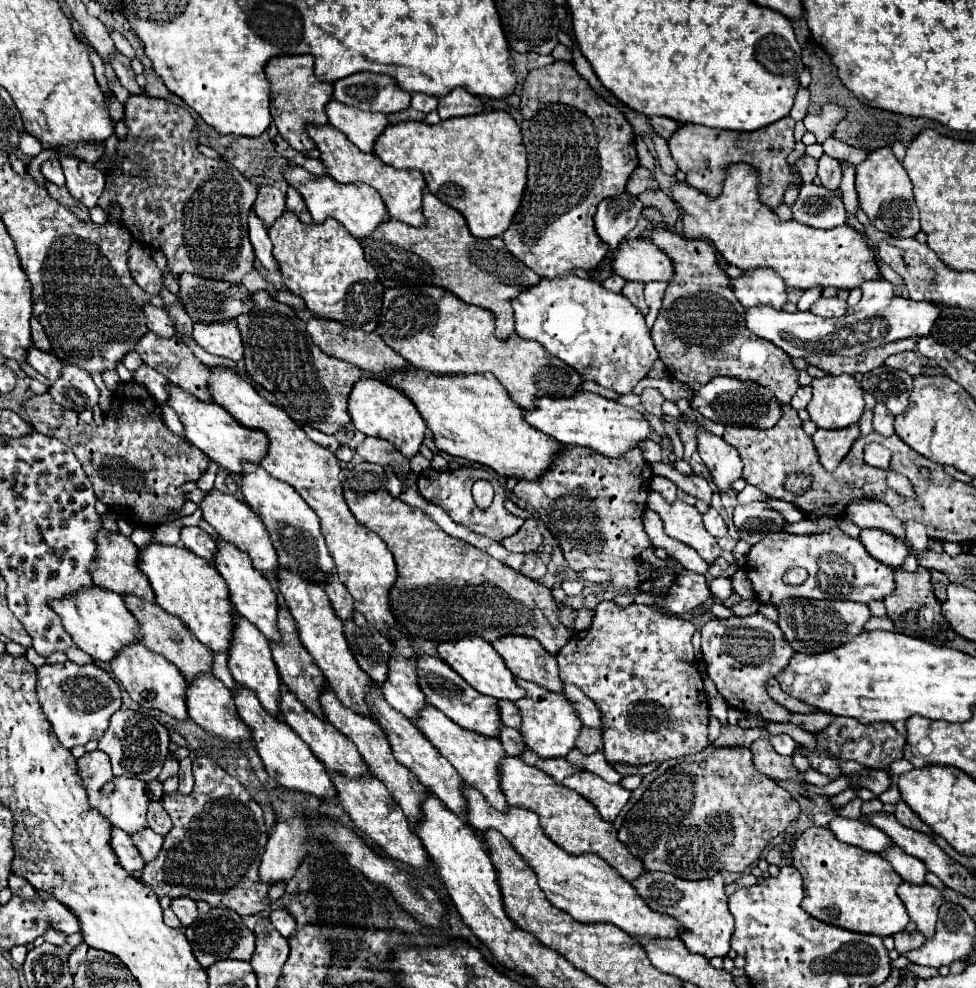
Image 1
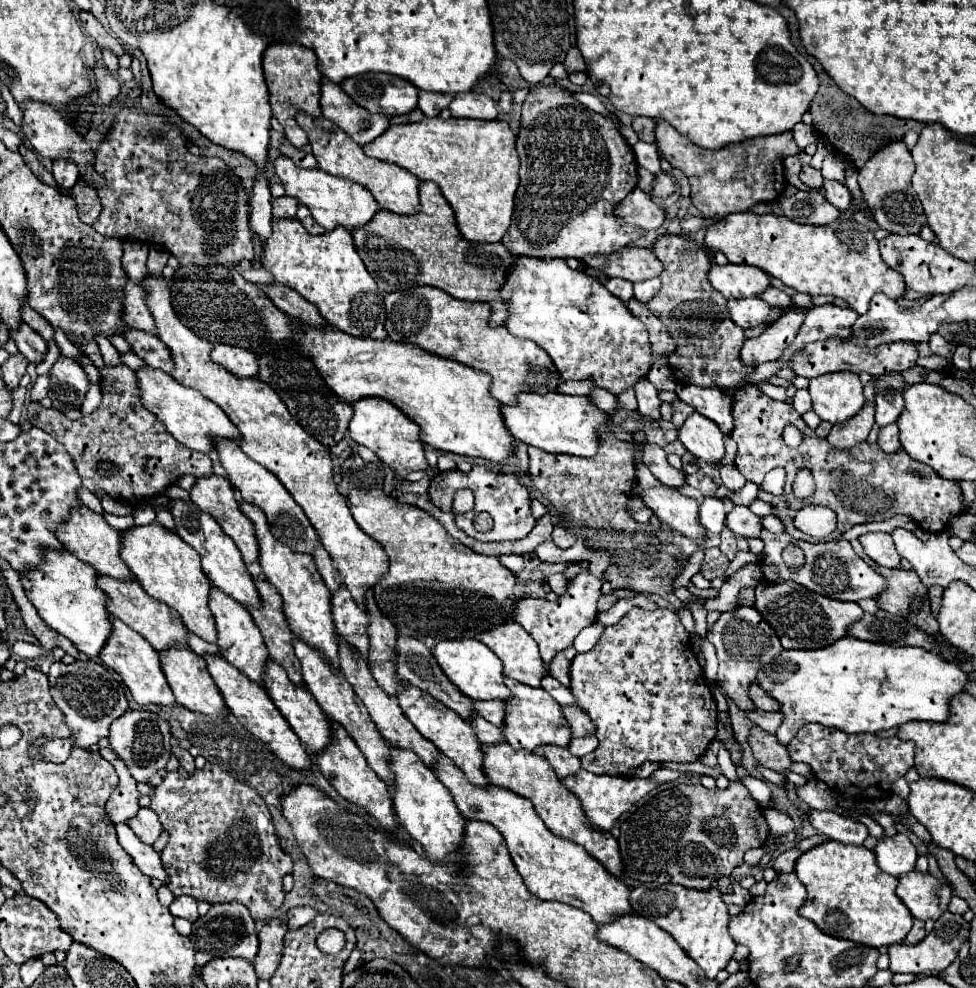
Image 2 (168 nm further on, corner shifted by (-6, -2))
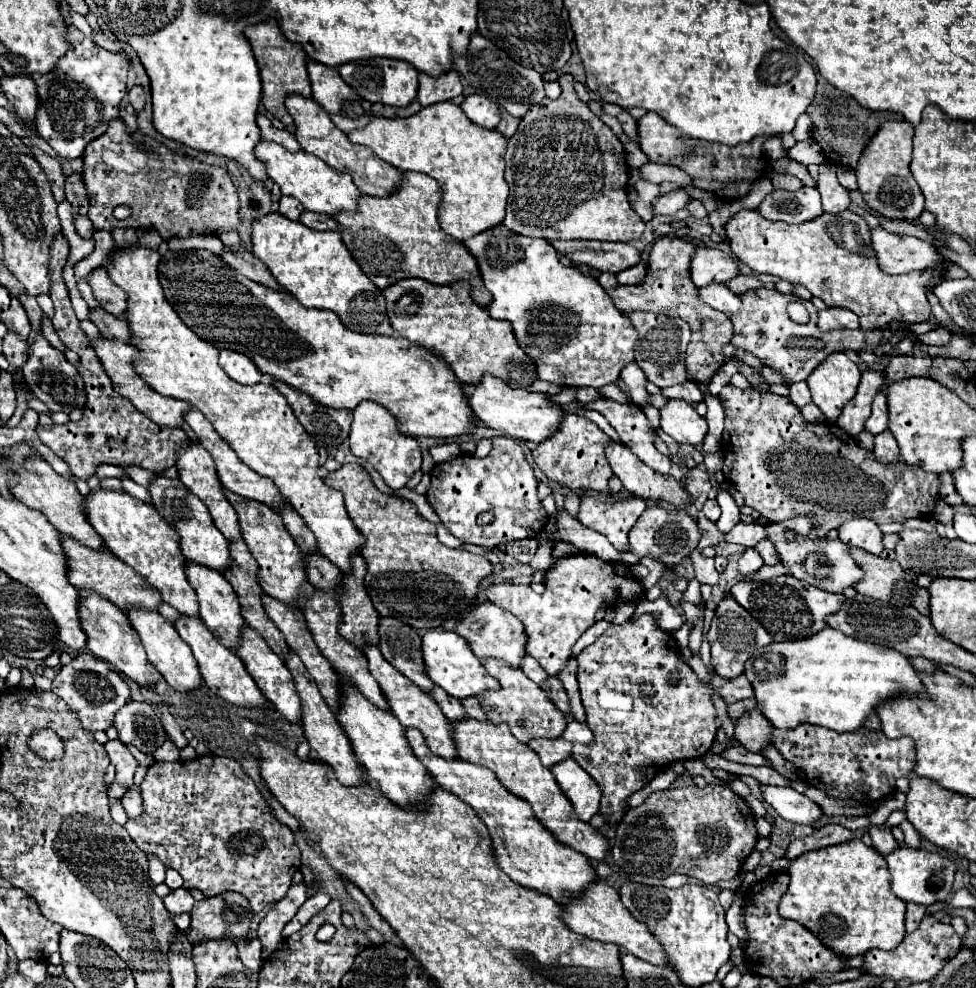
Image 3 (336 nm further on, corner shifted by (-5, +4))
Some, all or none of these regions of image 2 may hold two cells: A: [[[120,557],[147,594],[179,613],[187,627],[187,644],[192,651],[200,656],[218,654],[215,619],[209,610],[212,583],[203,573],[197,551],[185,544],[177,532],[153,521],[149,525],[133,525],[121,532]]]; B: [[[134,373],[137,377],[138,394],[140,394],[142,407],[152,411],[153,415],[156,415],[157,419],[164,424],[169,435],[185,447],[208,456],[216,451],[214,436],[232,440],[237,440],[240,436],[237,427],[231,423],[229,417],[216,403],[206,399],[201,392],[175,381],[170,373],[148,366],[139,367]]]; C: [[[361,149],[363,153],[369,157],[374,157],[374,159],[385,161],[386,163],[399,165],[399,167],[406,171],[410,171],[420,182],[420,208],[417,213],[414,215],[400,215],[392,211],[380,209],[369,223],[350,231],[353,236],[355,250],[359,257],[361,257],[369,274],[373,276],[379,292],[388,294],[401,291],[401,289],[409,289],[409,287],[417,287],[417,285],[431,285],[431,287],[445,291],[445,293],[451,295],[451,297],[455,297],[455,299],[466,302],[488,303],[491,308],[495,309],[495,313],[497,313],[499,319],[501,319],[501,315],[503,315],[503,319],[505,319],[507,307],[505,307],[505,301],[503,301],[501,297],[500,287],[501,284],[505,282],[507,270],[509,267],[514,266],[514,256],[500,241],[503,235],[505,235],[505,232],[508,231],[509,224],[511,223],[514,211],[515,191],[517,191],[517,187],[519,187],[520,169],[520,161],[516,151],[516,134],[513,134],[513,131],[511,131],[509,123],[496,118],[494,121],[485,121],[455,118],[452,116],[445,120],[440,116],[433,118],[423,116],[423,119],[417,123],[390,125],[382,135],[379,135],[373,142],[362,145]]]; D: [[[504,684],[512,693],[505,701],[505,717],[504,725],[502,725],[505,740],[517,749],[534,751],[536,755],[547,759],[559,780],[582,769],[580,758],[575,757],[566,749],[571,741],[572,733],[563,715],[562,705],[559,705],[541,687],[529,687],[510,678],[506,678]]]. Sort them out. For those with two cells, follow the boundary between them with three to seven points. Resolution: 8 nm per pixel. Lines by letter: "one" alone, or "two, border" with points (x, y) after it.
A: two, border (188, 631), (192, 631), (206, 642), (215, 644)
B: one
C: two, border (420, 182), (432, 180), (436, 184), (454, 214), (458, 232), (465, 239), (499, 242)
D: two, border (565, 748), (546, 743), (537, 746), (534, 750)

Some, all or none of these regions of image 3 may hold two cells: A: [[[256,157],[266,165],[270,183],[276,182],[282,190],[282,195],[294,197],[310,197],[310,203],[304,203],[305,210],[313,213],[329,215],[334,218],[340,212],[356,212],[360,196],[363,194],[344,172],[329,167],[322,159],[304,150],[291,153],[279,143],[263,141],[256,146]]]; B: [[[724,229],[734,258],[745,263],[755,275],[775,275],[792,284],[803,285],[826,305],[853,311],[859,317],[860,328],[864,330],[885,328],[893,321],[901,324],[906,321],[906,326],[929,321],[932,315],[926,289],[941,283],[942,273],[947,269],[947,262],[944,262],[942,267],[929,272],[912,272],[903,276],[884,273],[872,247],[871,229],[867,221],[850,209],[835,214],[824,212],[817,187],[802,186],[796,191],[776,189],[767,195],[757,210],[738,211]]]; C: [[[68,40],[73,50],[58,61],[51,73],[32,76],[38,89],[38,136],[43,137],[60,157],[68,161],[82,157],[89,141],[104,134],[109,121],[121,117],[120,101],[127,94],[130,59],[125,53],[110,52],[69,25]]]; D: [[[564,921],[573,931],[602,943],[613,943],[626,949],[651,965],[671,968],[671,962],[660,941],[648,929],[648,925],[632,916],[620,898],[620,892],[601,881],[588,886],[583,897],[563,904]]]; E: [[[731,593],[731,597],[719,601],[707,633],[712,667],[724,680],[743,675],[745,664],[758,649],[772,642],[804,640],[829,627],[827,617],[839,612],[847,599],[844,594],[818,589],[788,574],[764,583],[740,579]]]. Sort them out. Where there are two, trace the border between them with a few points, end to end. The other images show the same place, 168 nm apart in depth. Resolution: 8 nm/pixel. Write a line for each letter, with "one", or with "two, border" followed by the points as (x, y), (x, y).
A: one
B: two, border (757, 209), (769, 220), (779, 220), (788, 223), (804, 222), (825, 212)
C: one
D: one
E: two, border (731, 597), (735, 598), (771, 634), (773, 641)

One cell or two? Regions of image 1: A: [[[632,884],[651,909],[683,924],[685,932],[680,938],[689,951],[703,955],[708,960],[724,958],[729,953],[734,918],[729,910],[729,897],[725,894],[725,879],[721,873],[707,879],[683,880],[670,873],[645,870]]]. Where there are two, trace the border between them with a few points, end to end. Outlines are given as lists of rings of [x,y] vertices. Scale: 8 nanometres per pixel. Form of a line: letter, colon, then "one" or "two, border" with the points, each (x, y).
A: one

